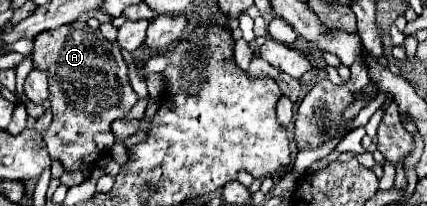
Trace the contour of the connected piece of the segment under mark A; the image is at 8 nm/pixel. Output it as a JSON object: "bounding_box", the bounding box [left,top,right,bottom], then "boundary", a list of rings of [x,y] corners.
{"bounding_box":[33,21,139,173],"boundary":[[[75,21],[35,35],[33,67],[49,73],[53,121],[43,131],[43,141],[51,159],[59,161],[67,173],[83,169],[85,157],[99,161],[101,151],[95,135],[109,131],[111,123],[125,117],[139,99],[129,85],[121,49],[107,41],[99,29]]]}

